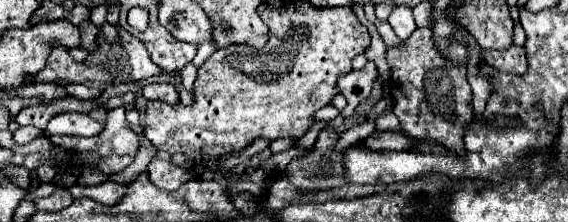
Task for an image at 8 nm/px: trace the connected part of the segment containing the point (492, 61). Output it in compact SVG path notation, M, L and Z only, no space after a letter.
M512 45L506 51L482 51L482 57L486 59L488 65L492 65L494 69L504 71L504 73L524 75L528 69L526 51L524 51L524 47L518 47L518 45Z

